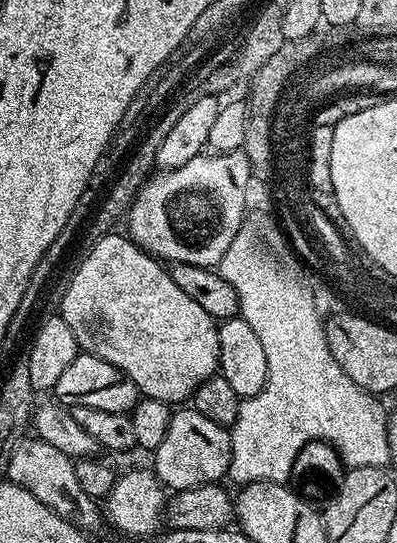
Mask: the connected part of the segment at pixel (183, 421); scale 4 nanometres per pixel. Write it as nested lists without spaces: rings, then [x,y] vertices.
[[[182,406],[171,415],[164,442],[153,449],[152,471],[167,489],[183,492],[196,486],[218,484],[227,479],[232,458],[229,431],[223,425],[204,418],[193,406]]]

